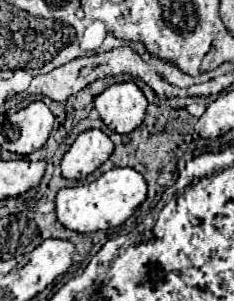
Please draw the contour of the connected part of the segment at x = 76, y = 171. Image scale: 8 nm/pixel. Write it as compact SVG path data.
M101 129L83 131L61 159L61 175L65 179L85 179L113 153L111 139Z

